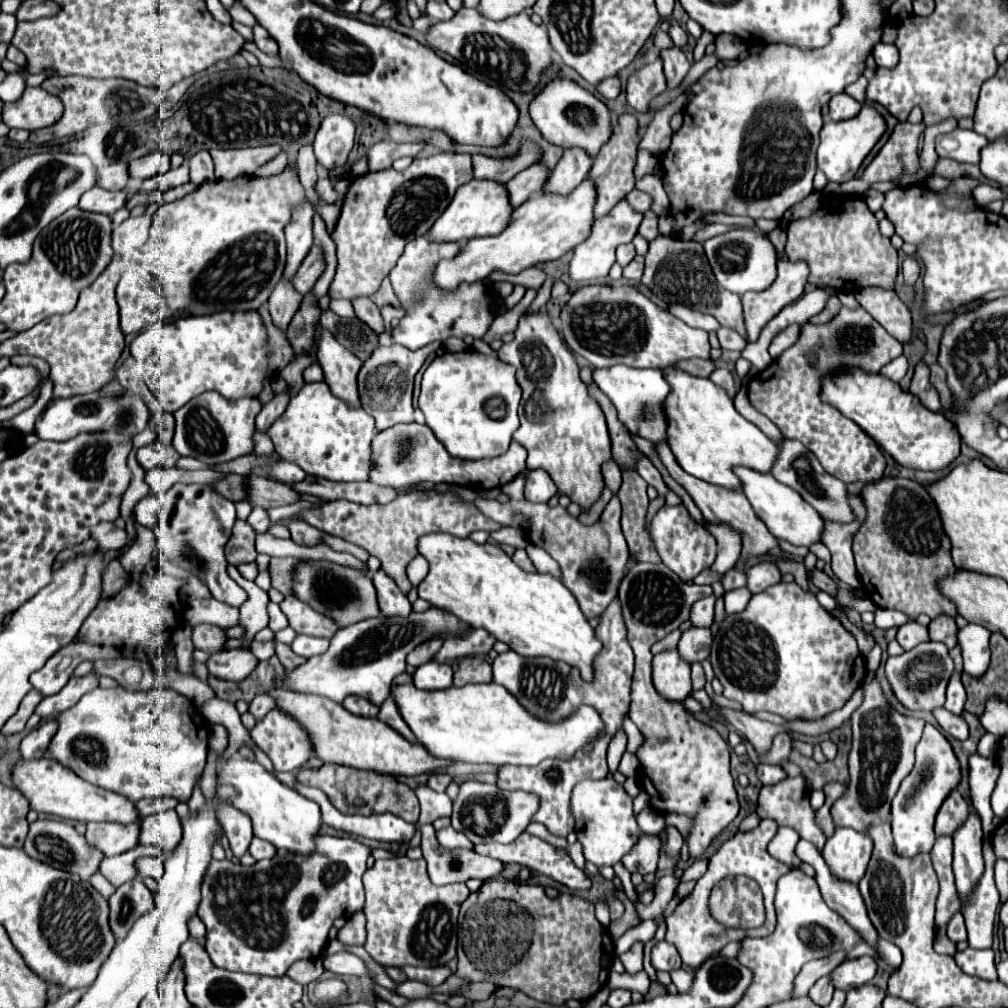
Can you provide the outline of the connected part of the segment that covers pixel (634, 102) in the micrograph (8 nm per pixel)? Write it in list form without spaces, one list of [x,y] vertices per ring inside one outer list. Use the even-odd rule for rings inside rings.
[[[657,58],[655,62],[643,64],[629,76],[627,82],[627,102],[637,110],[645,112],[647,104],[661,92],[665,92],[665,76],[663,76],[663,62]]]

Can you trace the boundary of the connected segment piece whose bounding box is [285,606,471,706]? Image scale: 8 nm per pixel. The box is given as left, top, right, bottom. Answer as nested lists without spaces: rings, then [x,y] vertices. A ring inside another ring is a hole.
[[[435,606],[425,612],[411,612],[407,618],[367,618],[351,626],[339,628],[331,638],[331,646],[325,654],[309,658],[303,666],[295,668],[289,676],[285,676],[287,688],[337,700],[337,686],[343,686],[343,690],[339,688],[341,698],[355,694],[367,698],[375,706],[381,706],[389,696],[393,678],[405,672],[405,658],[415,646],[433,638],[447,640],[449,636],[467,636],[469,632],[469,624],[461,622],[451,612],[445,614],[445,610],[439,610]]]

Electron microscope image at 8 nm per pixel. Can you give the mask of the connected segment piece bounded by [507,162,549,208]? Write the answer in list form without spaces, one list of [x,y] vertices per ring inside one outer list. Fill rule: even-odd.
[[[533,164],[529,168],[525,168],[521,174],[517,174],[509,184],[509,196],[511,196],[511,204],[517,208],[521,206],[527,198],[531,198],[533,194],[539,194],[545,186],[549,178],[549,168],[545,164]]]

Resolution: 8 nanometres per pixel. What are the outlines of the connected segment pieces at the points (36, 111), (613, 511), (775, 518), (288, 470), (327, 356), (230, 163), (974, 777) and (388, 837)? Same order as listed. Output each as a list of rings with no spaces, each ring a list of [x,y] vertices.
[[[41,86],[25,88],[23,96],[11,104],[3,104],[3,122],[9,128],[23,128],[35,132],[57,124],[63,116],[63,104],[57,96],[45,92]]]
[[[515,478],[509,484],[505,484],[503,492],[511,496],[509,504],[501,504],[497,500],[487,500],[487,498],[475,498],[473,504],[491,520],[501,522],[505,526],[511,524],[515,510],[529,516],[531,522],[531,532],[529,540],[543,548],[551,558],[561,566],[563,572],[563,584],[573,592],[577,598],[585,618],[595,618],[599,616],[609,602],[617,596],[617,584],[625,576],[627,564],[629,564],[629,548],[621,532],[621,504],[619,498],[611,498],[609,504],[605,506],[601,518],[593,526],[583,526],[579,524],[577,518],[569,516],[565,508],[557,506],[547,506],[547,504],[531,504],[525,502],[523,498],[523,478]]]
[[[735,466],[733,468],[735,476],[741,480],[741,490],[747,496],[751,508],[755,510],[755,514],[765,522],[767,530],[781,540],[787,540],[795,546],[811,546],[813,542],[821,540],[821,530],[823,530],[823,520],[817,514],[817,510],[813,506],[809,506],[799,492],[795,492],[793,488],[777,482],[771,474],[763,474],[745,466]]]
[[[285,460],[273,464],[273,468],[269,470],[269,478],[275,478],[275,480],[281,482],[281,484],[301,482],[305,476],[307,476],[307,474],[305,474],[297,464],[293,464],[293,462],[285,462]]]
[[[321,330],[319,350],[317,358],[325,372],[325,382],[329,384],[331,392],[345,400],[351,408],[359,408],[359,392],[357,392],[357,374],[363,366],[363,362],[357,362],[349,350],[345,350],[333,334],[327,334],[329,330]]]
[[[279,146],[245,148],[245,150],[211,150],[215,162],[215,176],[233,180],[237,176],[251,176],[259,166],[273,160],[279,154]]]
[[[973,754],[969,758],[969,786],[971,786],[971,800],[973,806],[977,808],[981,822],[983,822],[983,832],[989,836],[995,826],[993,826],[993,810],[989,806],[989,796],[993,792],[993,786],[997,782],[999,766],[993,758],[981,758],[979,754]]]
[[[297,784],[297,792],[313,800],[321,808],[321,820],[335,830],[365,836],[379,842],[409,842],[415,834],[415,826],[403,822],[393,814],[373,814],[373,816],[345,816],[331,806],[329,798],[319,788],[309,788]]]

